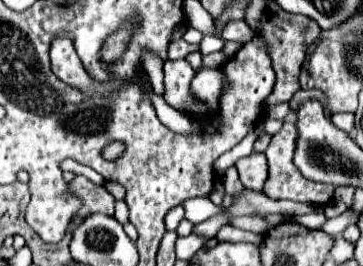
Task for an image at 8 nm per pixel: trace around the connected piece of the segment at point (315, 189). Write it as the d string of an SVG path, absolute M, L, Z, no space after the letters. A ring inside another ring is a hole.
M286 121L282 125L282 129L272 137L268 149L266 149L266 157L268 157L268 167L270 167L270 177L266 181L264 193L272 199L290 199L290 201L302 201L302 203L312 203L312 205L326 205L332 199L334 187L332 185L324 185L324 183L314 183L310 179L306 179L292 163L292 153L296 149L296 127L294 123Z

